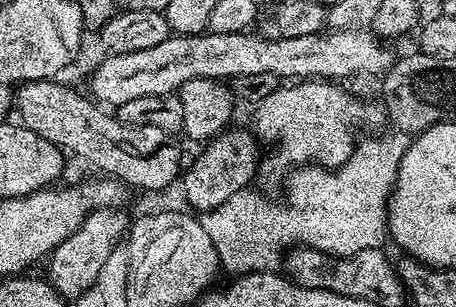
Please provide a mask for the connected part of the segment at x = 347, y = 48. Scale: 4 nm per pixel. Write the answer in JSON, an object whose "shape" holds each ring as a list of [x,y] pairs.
{"shape":[[[371,29],[333,30],[310,36],[293,36],[290,40],[270,40],[263,38],[258,32],[243,34],[185,34],[170,36],[157,44],[155,48],[145,48],[142,52],[126,52],[125,54],[108,54],[100,62],[100,67],[92,74],[92,90],[90,94],[97,103],[108,108],[118,108],[126,104],[126,100],[138,100],[138,96],[154,96],[155,94],[176,94],[186,80],[195,78],[256,78],[259,74],[273,74],[276,80],[344,80],[340,78],[356,78],[359,74],[383,75],[391,68],[394,61],[391,45],[385,44],[372,33]]]}

